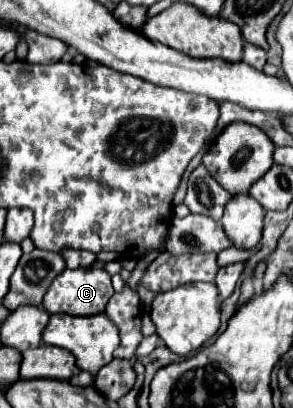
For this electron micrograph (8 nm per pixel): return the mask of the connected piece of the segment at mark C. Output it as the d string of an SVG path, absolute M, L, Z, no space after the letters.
M65 269L55 281L51 283L49 291L43 297L43 307L53 313L69 313L69 315L97 315L105 311L107 301L113 295L111 277L105 269Z

